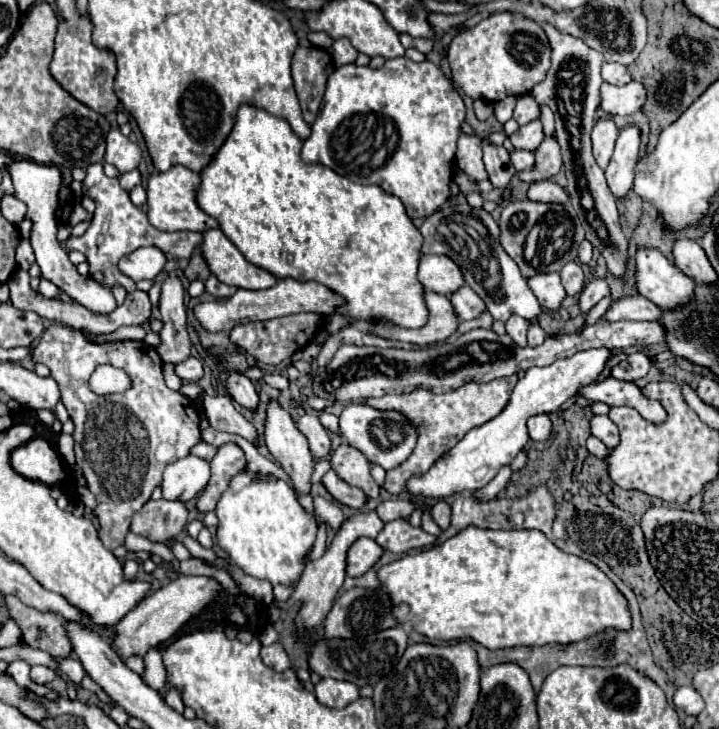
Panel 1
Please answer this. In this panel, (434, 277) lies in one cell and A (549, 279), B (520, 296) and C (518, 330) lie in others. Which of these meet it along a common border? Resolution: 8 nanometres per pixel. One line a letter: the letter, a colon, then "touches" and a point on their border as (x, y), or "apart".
A: apart
B: touches (451, 260)
C: apart

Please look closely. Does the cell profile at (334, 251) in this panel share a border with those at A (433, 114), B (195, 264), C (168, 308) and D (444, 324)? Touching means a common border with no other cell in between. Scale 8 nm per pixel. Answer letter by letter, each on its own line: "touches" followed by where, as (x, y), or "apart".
A: touches (356, 182)
B: apart
C: apart
D: touches (405, 327)

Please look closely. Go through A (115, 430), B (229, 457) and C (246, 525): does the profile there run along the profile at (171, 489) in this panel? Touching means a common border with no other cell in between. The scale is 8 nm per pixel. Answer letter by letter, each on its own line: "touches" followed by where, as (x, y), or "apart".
A: touches (170, 464)
B: touches (210, 474)
C: apart

